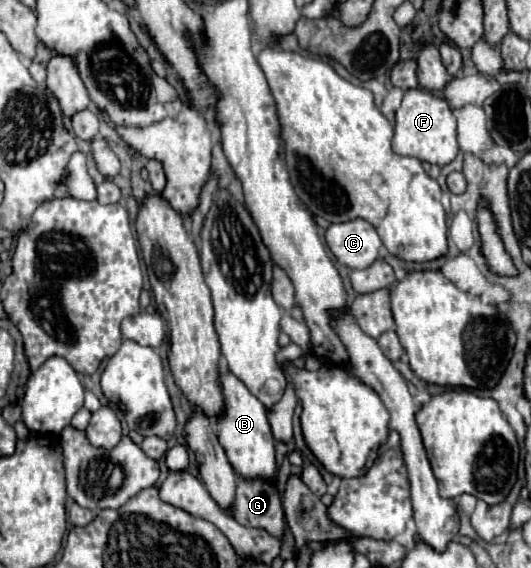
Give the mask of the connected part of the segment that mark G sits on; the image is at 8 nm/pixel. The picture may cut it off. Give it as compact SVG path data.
M239 478L235 490L233 518L243 526L265 528L273 536L283 536L283 508L275 482L263 478Z

